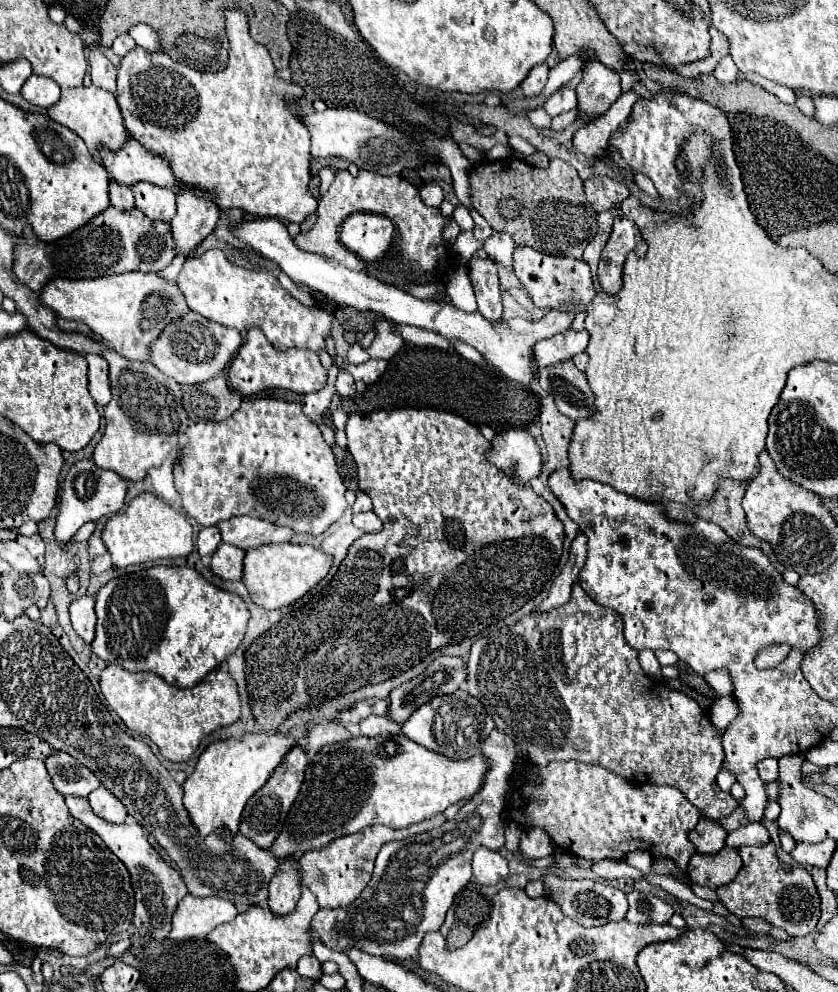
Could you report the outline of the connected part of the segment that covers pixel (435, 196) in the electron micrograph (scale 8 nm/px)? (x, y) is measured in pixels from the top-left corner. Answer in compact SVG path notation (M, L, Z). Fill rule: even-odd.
M427 183L423 189L421 189L421 197L423 197L423 203L429 205L429 207L439 207L443 203L443 189L437 185L437 183Z

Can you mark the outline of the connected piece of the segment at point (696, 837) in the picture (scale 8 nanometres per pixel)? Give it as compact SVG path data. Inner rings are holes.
M699 821L693 831L687 833L689 841L695 845L695 853L699 855L715 855L725 847L725 829L715 821Z

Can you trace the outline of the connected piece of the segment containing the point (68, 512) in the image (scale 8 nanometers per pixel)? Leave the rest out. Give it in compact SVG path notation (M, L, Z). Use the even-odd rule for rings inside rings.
M83 459L71 465L63 481L63 497L61 497L55 537L59 541L69 541L79 531L79 527L83 527L87 521L99 521L105 515L117 513L125 505L127 483L129 481L117 475L115 471L99 469L91 459Z

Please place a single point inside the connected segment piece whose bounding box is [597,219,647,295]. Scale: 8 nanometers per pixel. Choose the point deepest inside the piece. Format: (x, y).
(625, 238)

